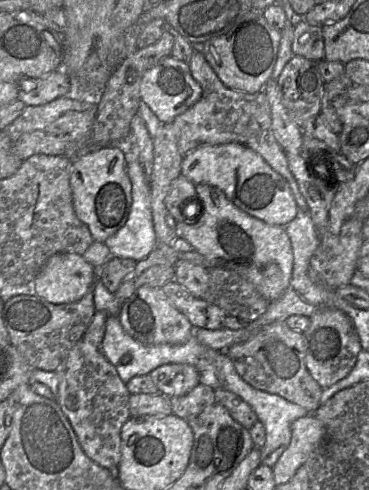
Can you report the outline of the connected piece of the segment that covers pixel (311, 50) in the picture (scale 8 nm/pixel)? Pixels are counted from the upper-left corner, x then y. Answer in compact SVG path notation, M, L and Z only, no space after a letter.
M301 21L295 26L292 42L295 56L318 62L324 59L324 49L322 26L306 21Z

